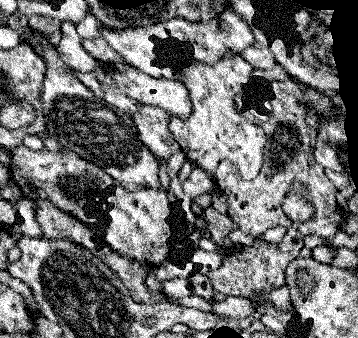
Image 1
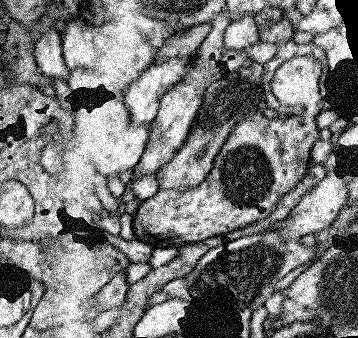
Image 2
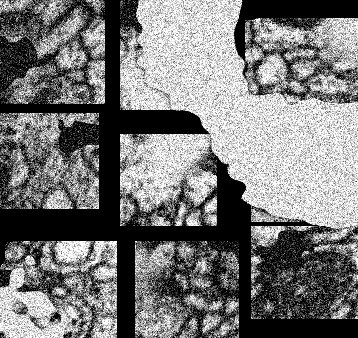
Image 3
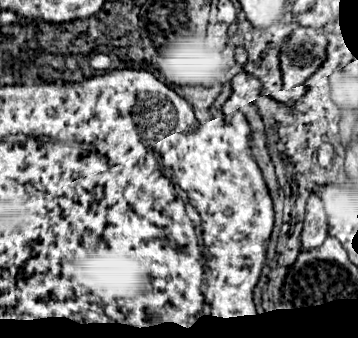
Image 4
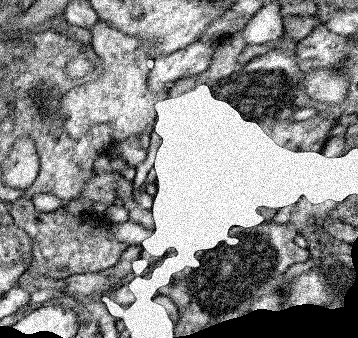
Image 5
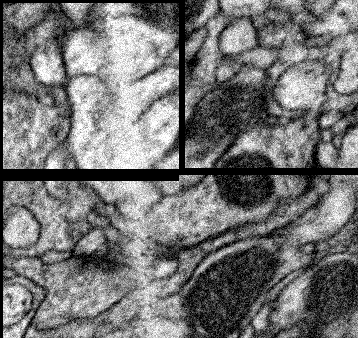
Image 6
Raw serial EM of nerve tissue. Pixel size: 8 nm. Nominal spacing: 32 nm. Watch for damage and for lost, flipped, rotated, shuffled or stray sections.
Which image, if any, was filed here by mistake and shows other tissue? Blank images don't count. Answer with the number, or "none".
4

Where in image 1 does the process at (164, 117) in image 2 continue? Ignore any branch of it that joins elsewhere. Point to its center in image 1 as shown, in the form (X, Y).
(150, 123)

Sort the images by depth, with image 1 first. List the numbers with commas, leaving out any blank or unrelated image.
1, 5, 3, 6, 2

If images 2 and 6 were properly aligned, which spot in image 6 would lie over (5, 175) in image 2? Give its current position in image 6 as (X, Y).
(10, 200)

